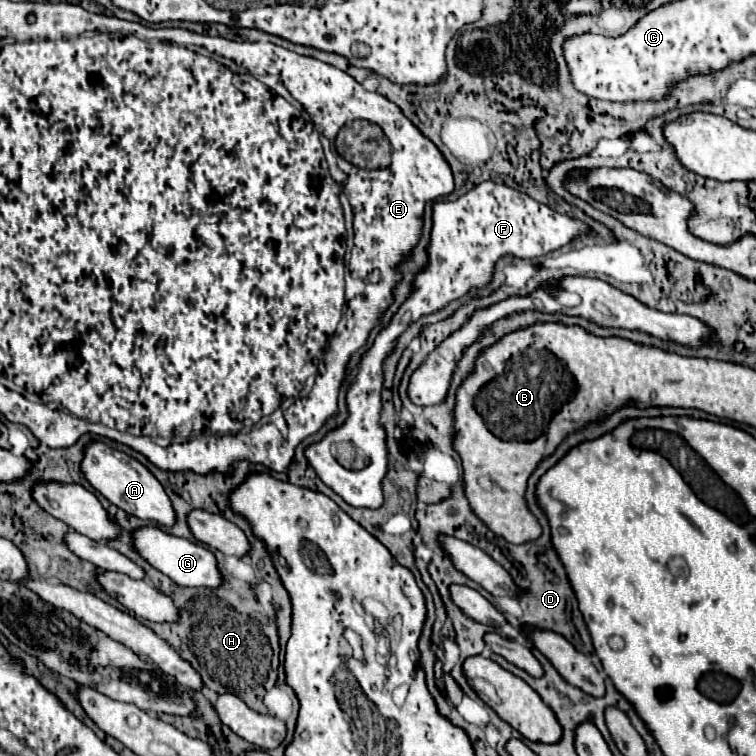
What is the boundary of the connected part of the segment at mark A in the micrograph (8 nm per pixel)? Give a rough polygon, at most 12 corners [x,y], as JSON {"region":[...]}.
{"region":[[101,441],[81,473],[119,509],[165,527],[175,521],[161,483]]}

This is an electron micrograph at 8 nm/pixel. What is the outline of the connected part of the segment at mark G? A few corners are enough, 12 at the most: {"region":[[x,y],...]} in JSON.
{"region":[[159,527],[133,547],[177,585],[219,587],[215,555]]}

